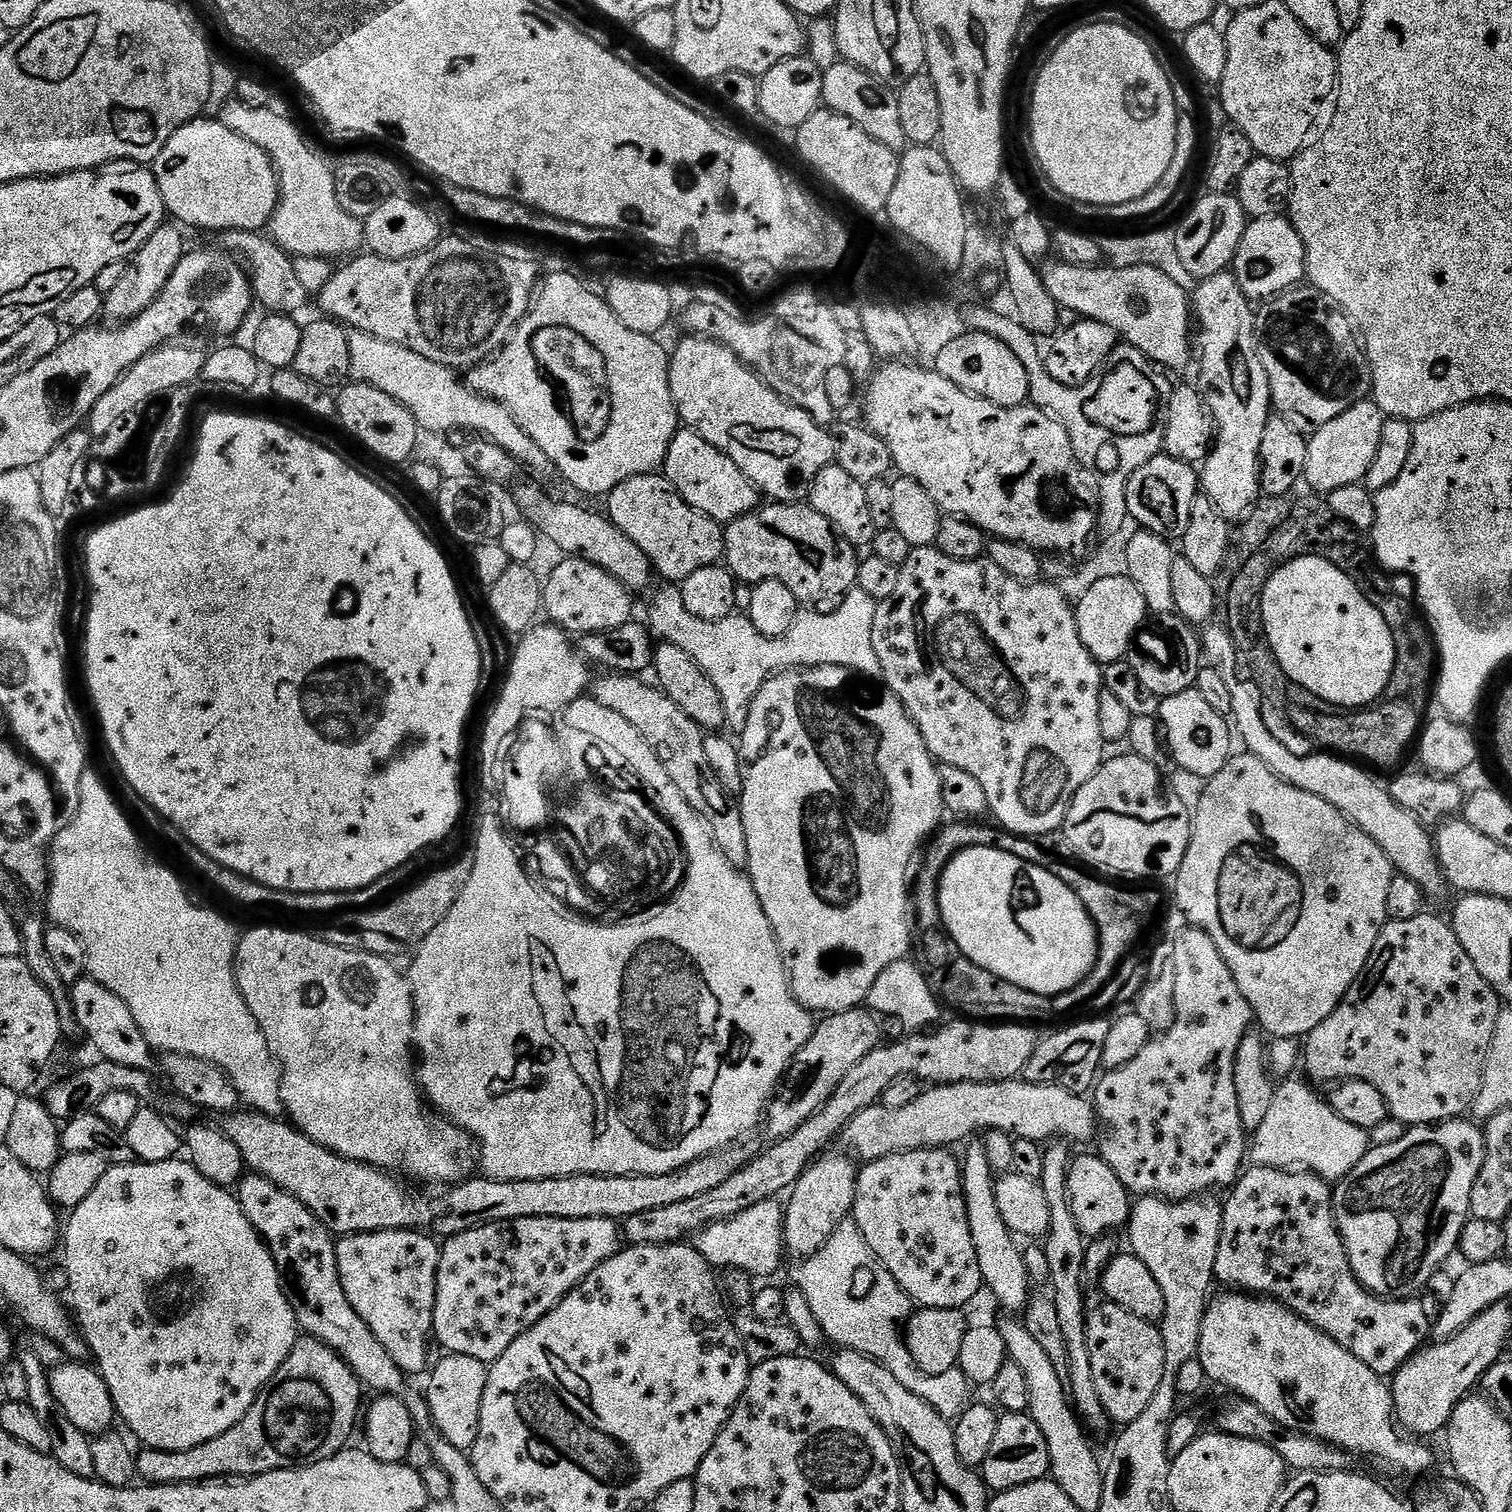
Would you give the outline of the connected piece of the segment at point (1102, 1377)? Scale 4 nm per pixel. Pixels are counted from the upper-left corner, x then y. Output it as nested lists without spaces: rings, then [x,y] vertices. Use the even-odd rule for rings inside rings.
[[[1103,1302],[1088,1313],[1088,1345],[1090,1346],[1090,1367],[1094,1369],[1094,1386],[1098,1386],[1098,1398],[1102,1398],[1102,1406],[1106,1406],[1109,1421],[1123,1426],[1134,1422],[1142,1410],[1150,1403],[1150,1398],[1158,1391],[1158,1382],[1162,1382],[1164,1373],[1164,1351],[1159,1327],[1151,1320],[1138,1318],[1138,1314],[1130,1314],[1130,1310],[1122,1310],[1122,1306],[1111,1302]]]

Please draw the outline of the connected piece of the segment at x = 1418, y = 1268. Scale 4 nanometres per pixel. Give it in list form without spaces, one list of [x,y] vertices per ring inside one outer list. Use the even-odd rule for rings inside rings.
[[[1468,1118],[1443,1124],[1412,1126],[1390,1146],[1369,1147],[1368,1153],[1332,1189],[1332,1213],[1354,1274],[1376,1296],[1394,1300],[1415,1297],[1432,1275],[1460,1246],[1460,1235],[1470,1218],[1470,1194],[1484,1161],[1484,1129]]]

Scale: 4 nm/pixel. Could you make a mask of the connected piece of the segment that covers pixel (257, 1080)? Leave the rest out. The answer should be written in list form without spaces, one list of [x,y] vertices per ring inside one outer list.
[[[92,770],[82,774],[80,811],[50,845],[47,896],[47,919],[80,939],[87,975],[102,982],[106,990],[118,994],[130,1006],[138,1030],[142,1030],[153,1049],[161,1048],[164,1054],[190,1054],[218,1066],[232,1079],[241,1101],[251,1111],[261,1112],[263,1116],[281,1115],[280,1066],[266,1042],[266,1034],[262,1034],[262,1026],[250,1014],[250,1006],[246,1006],[236,984],[238,932],[214,909],[199,908],[170,869],[144,860],[131,822],[116,805],[103,778]]]

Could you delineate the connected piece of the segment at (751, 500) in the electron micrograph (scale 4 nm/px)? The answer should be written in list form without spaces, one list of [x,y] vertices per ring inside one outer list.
[[[681,427],[670,442],[670,450],[664,459],[662,475],[674,486],[674,490],[691,508],[706,514],[712,520],[727,522],[747,516],[761,507],[762,493],[753,486],[750,478],[734,466],[734,462],[722,450],[718,450],[706,438],[691,428]]]

